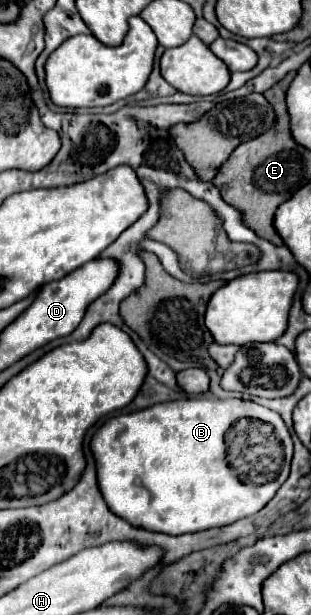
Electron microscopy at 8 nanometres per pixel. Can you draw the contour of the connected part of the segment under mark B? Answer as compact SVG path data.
M182 398L112 416L96 430L90 448L96 458L100 490L112 512L146 530L174 536L228 526L256 514L284 484L292 460L292 438L284 420L256 402L238 398Z

